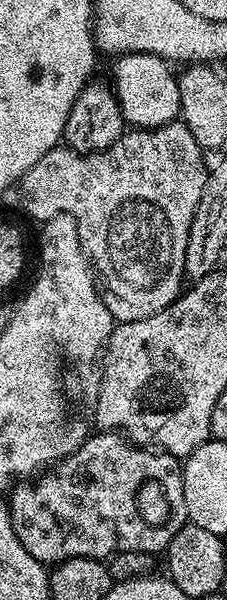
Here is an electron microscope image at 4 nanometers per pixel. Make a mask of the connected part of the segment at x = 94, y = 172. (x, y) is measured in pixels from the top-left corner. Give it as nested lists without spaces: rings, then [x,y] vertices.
[[[180,119],[157,129],[133,127],[101,153],[76,153],[68,147],[47,151],[31,171],[22,175],[21,201],[37,223],[50,221],[60,213],[75,219],[85,258],[100,289],[101,302],[111,311],[114,322],[147,319],[176,301],[186,284],[184,252],[187,251],[188,229],[205,187],[205,157],[199,143],[195,143],[195,135],[191,135]]]

